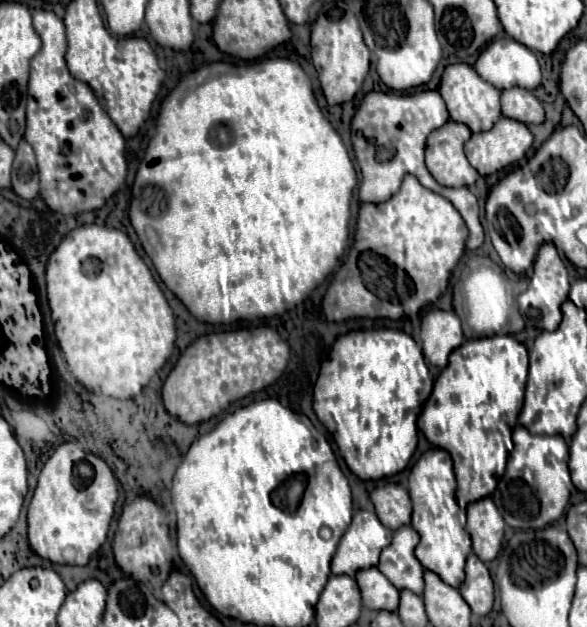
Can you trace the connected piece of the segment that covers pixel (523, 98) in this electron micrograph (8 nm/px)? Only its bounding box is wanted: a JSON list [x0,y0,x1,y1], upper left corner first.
[501,86,545,124]

